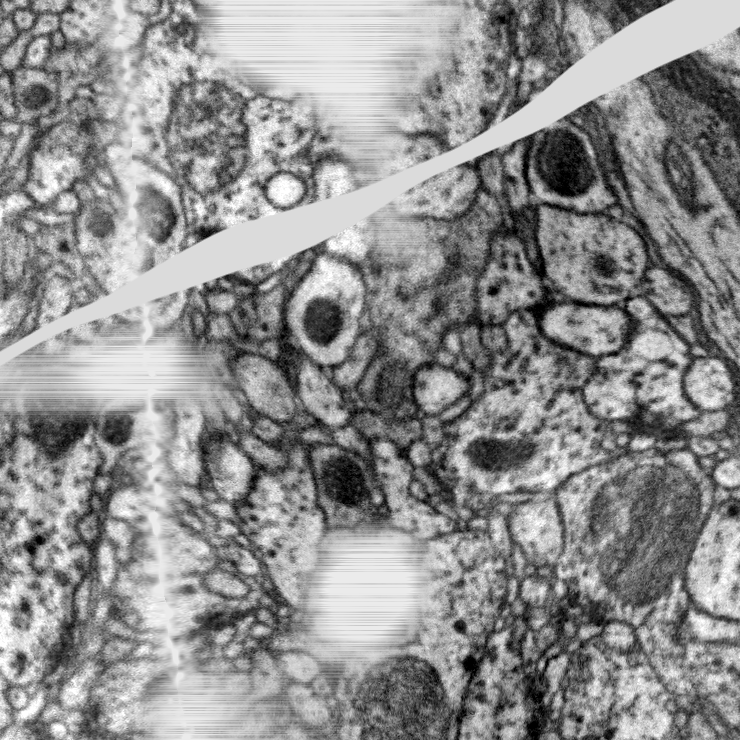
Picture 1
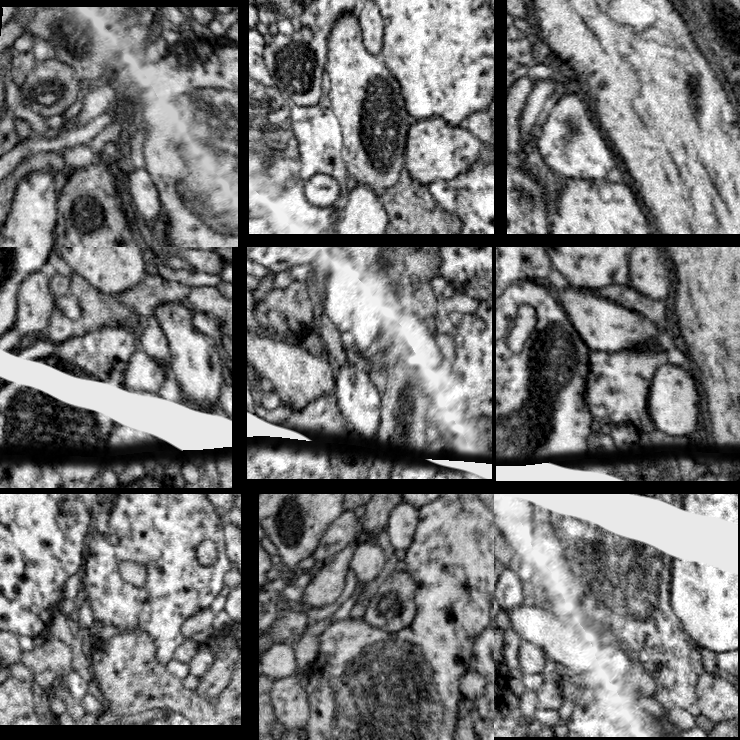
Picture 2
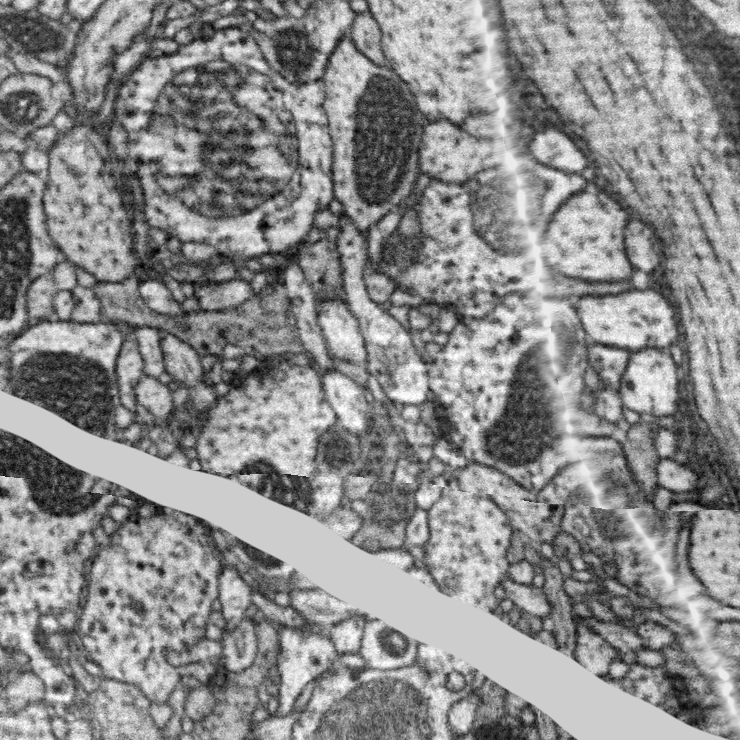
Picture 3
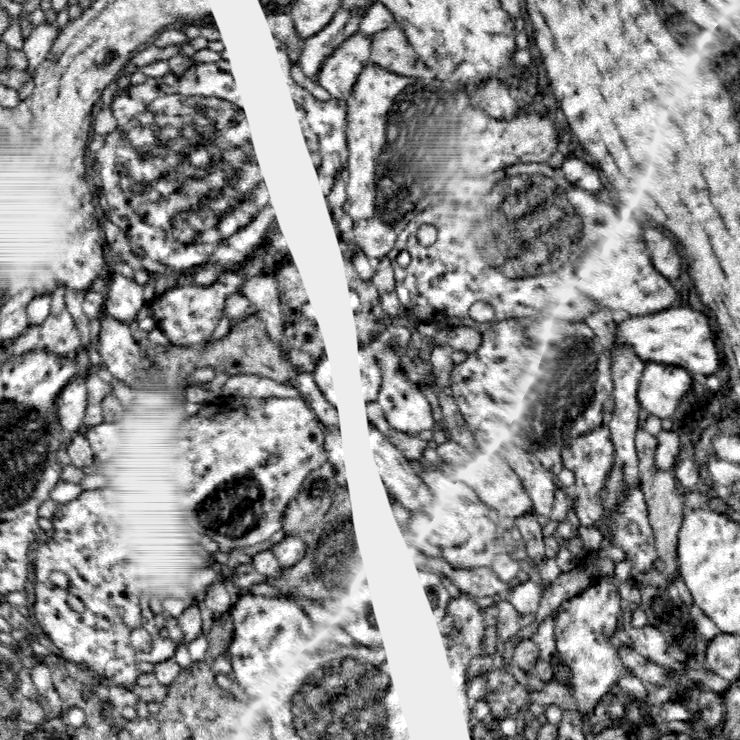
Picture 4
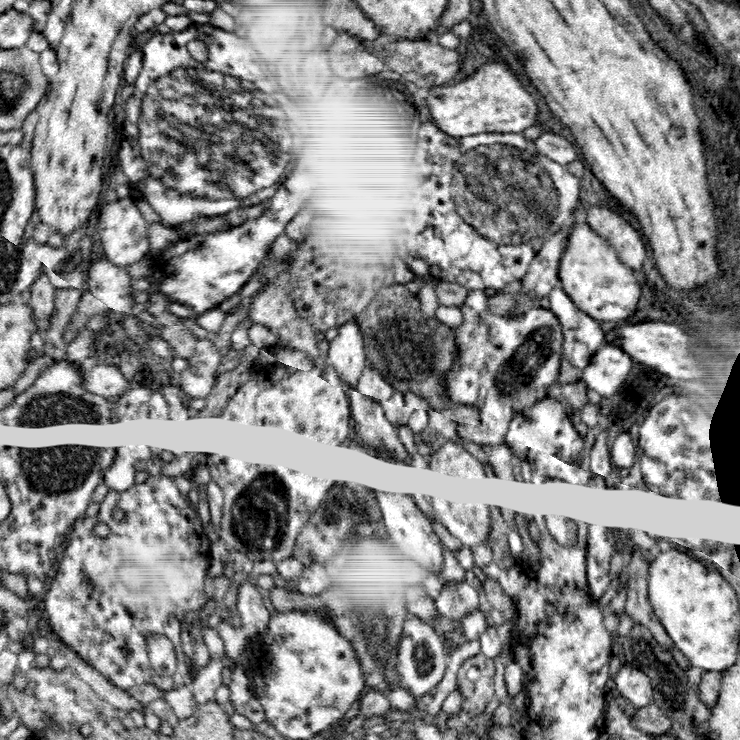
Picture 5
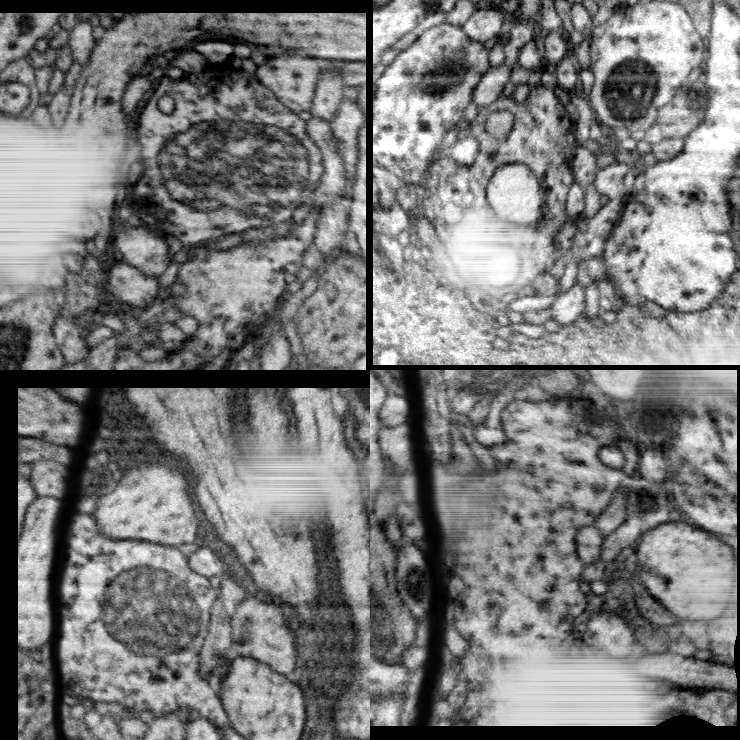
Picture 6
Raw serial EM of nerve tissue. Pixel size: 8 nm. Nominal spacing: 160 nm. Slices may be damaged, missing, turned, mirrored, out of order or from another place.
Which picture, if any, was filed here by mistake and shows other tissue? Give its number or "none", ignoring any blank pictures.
none

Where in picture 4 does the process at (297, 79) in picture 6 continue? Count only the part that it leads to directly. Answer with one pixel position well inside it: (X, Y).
(313, 9)

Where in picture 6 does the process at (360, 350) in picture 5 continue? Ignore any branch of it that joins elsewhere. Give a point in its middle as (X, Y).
(674, 241)

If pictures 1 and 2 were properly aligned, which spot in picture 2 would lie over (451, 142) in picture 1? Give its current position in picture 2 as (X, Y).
(451, 135)

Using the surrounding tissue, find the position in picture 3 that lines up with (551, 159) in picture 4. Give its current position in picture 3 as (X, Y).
(518, 137)

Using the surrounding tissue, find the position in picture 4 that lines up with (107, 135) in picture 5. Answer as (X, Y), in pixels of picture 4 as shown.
(88, 184)

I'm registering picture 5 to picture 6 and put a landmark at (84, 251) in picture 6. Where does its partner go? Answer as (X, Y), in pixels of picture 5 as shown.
(55, 214)

